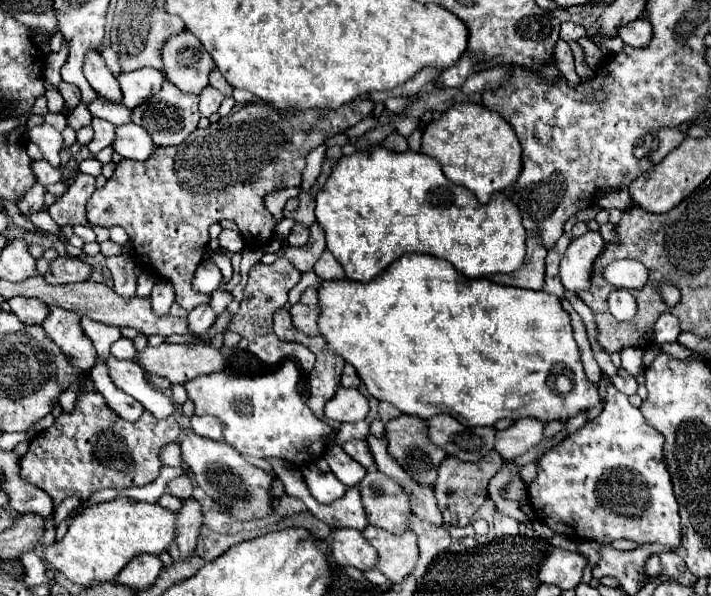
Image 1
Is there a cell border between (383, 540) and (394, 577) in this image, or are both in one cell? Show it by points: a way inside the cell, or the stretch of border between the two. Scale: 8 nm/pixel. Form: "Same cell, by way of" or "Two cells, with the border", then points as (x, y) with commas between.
Same cell, by way of (391, 559)

